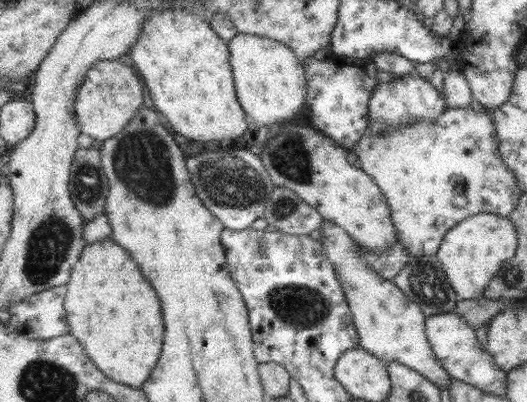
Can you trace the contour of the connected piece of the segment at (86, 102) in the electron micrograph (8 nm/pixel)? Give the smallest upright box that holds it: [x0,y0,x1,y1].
[76,60,145,142]

